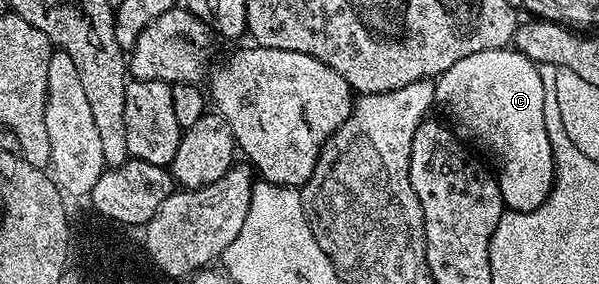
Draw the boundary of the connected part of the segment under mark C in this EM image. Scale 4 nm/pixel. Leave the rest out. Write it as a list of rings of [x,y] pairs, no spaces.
[[[509,46],[479,50],[479,54],[459,58],[455,66],[436,77],[433,98],[438,105],[442,104],[449,111],[450,118],[454,120],[452,123],[462,133],[465,131],[483,151],[497,156],[495,175],[508,211],[530,212],[546,200],[553,188],[553,181],[557,178],[557,163],[553,161],[551,138],[543,122],[545,91],[543,78],[539,78],[538,65]]]

